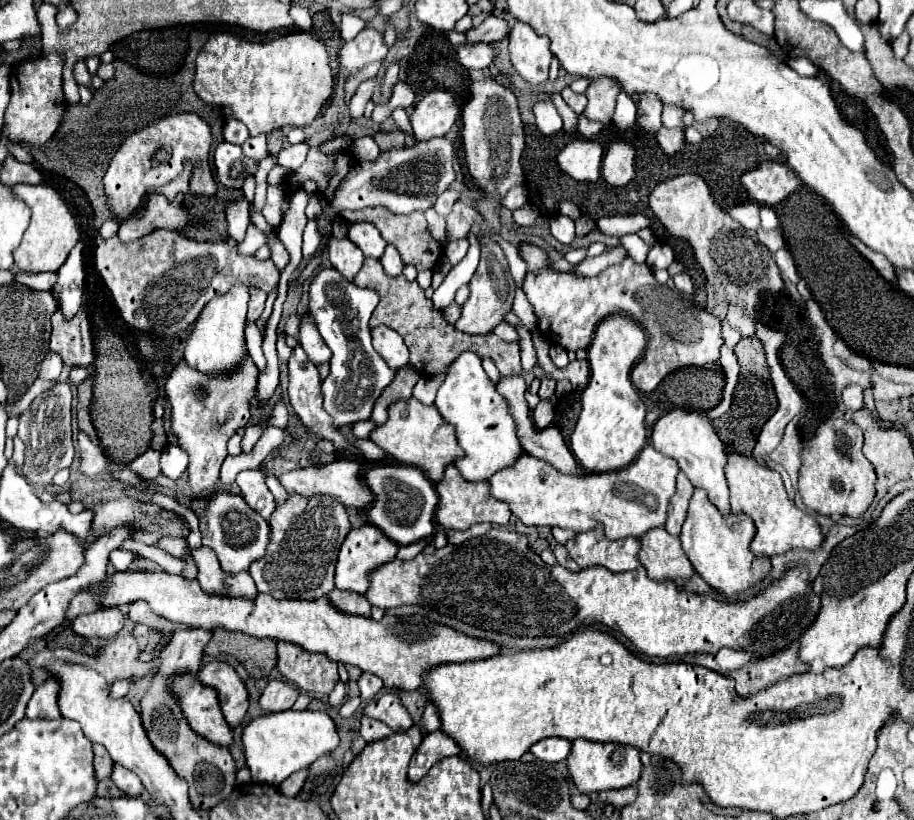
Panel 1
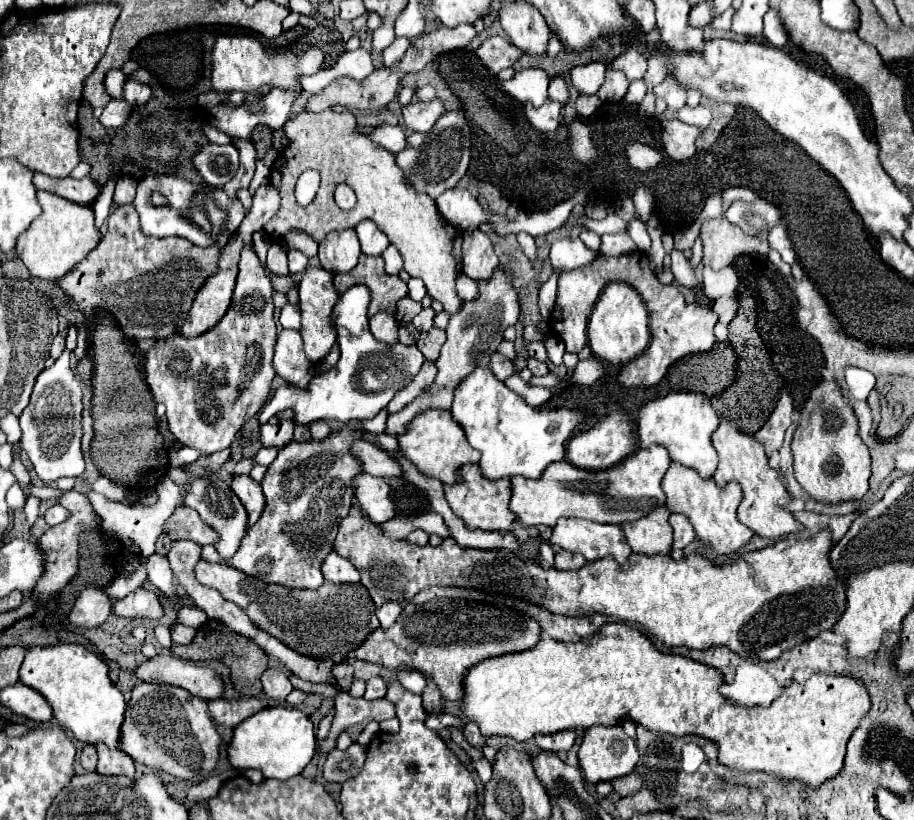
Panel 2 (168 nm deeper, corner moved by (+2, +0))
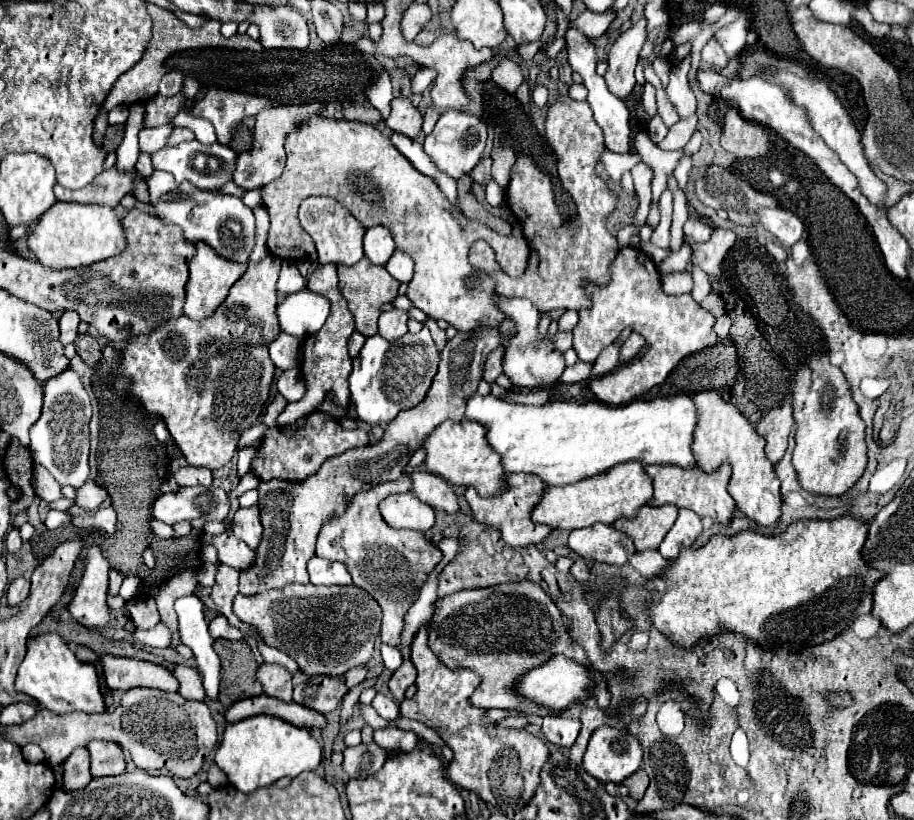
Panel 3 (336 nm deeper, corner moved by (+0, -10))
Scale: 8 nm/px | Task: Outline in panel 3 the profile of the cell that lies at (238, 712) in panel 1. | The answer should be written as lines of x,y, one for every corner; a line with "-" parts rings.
106,654
102,656
102,668
106,684
112,690
158,688
164,692
178,692
180,686
168,668
152,662

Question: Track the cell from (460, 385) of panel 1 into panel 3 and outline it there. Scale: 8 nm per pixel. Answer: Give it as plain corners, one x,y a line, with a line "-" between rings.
474,394
466,404
466,418
486,428
486,442
500,454
506,474
534,474
546,488
578,482
628,460
698,468
692,452
698,410
686,394
654,398
650,402
634,400
622,406
608,406
604,402
524,406
492,394

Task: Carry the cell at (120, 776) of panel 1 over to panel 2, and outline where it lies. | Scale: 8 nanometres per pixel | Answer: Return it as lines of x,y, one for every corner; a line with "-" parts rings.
96,742
98,750
98,774
108,774
108,776
128,776
134,778
134,760
122,752
122,750
110,750
104,742

